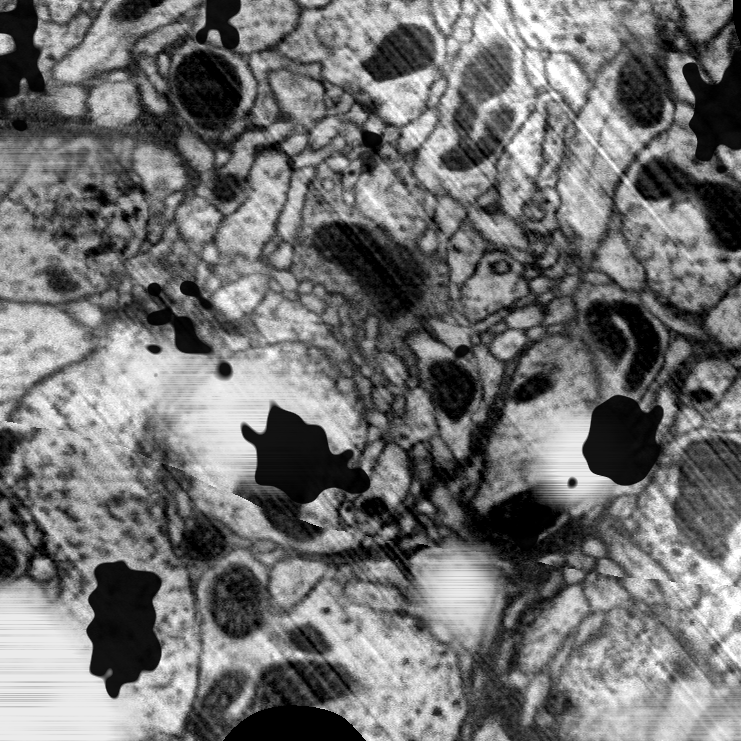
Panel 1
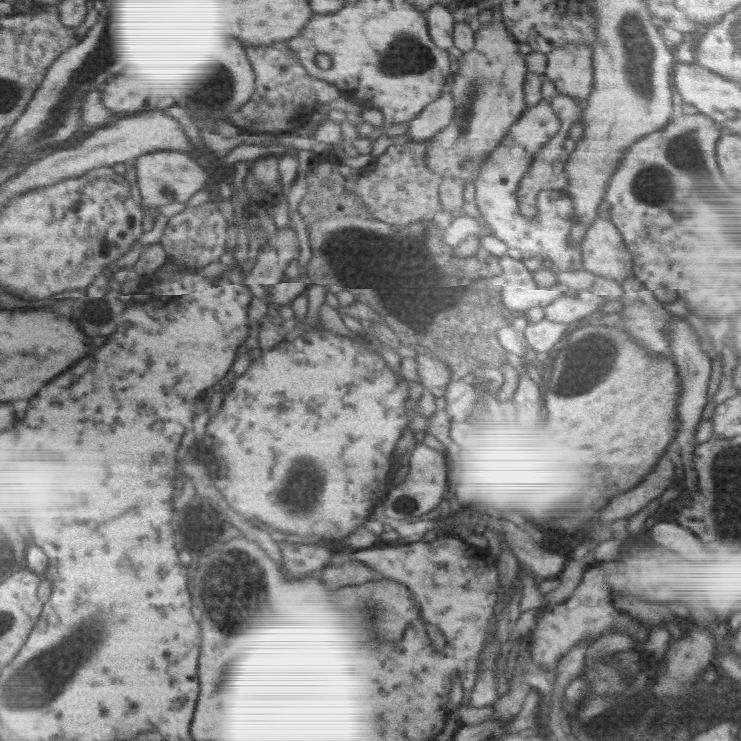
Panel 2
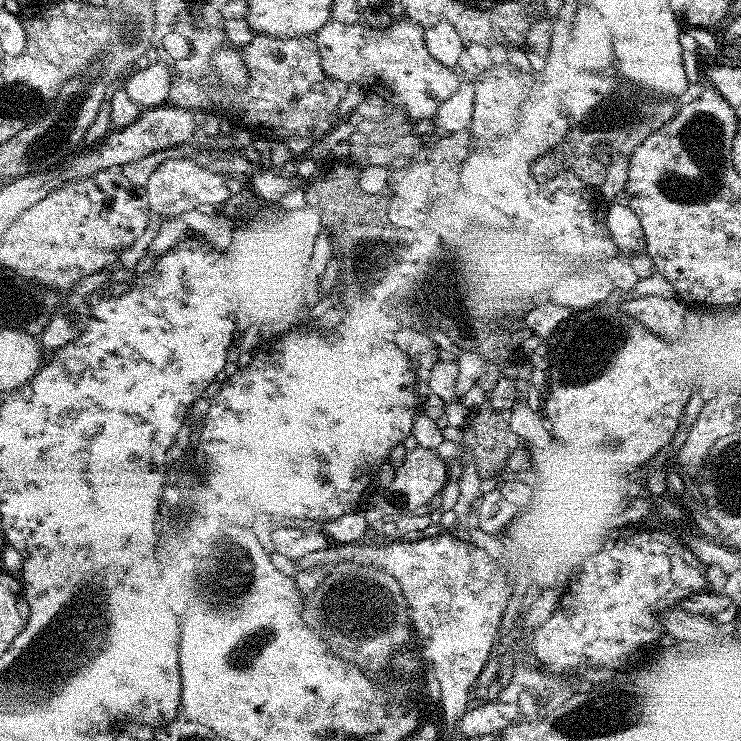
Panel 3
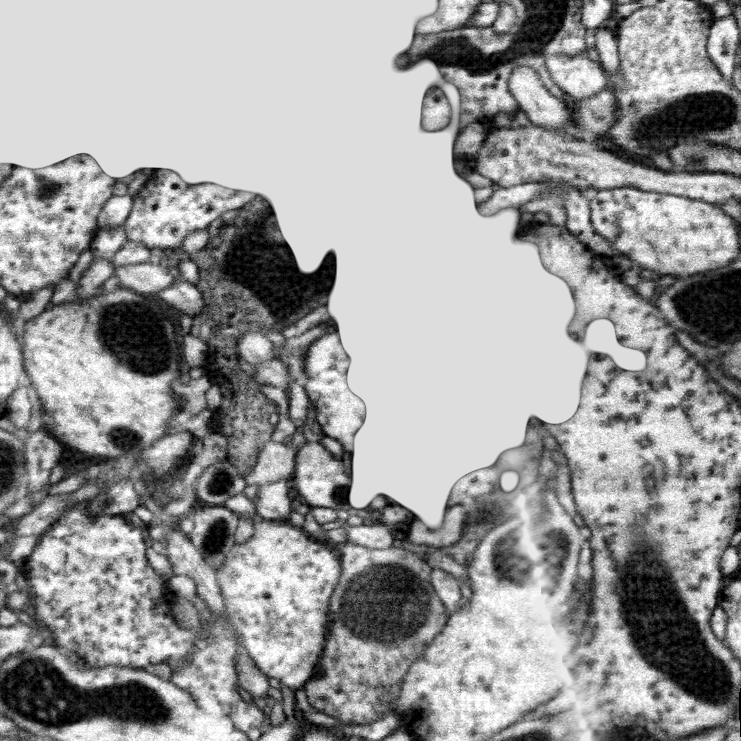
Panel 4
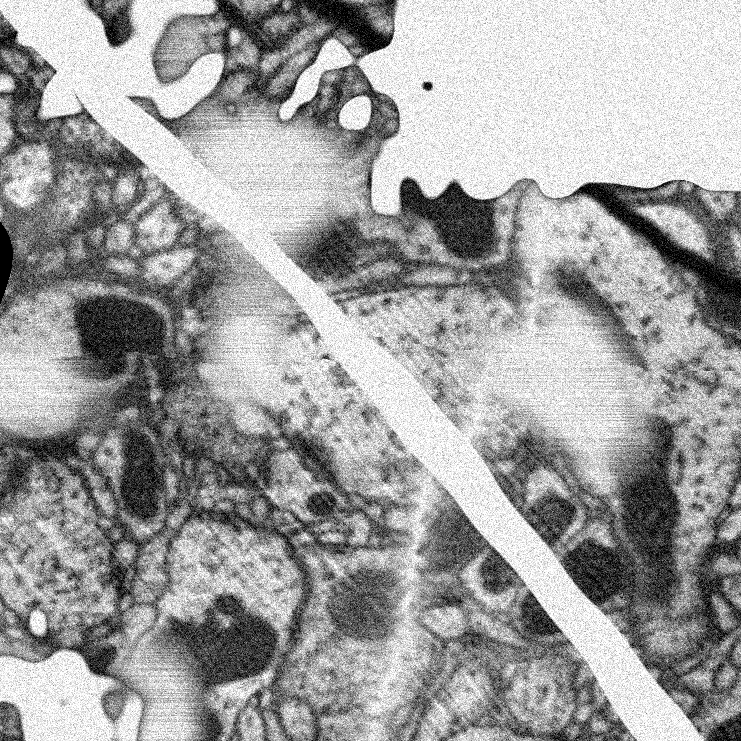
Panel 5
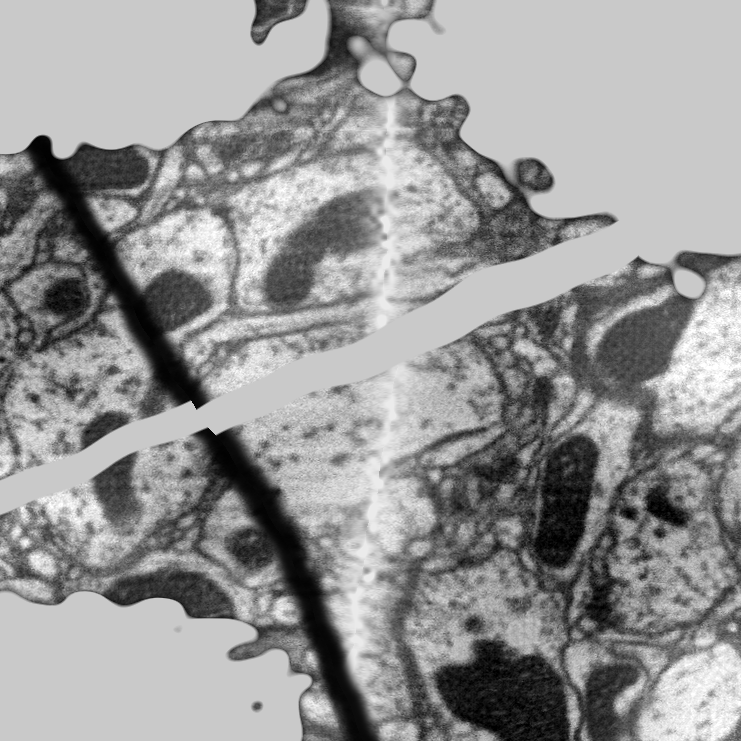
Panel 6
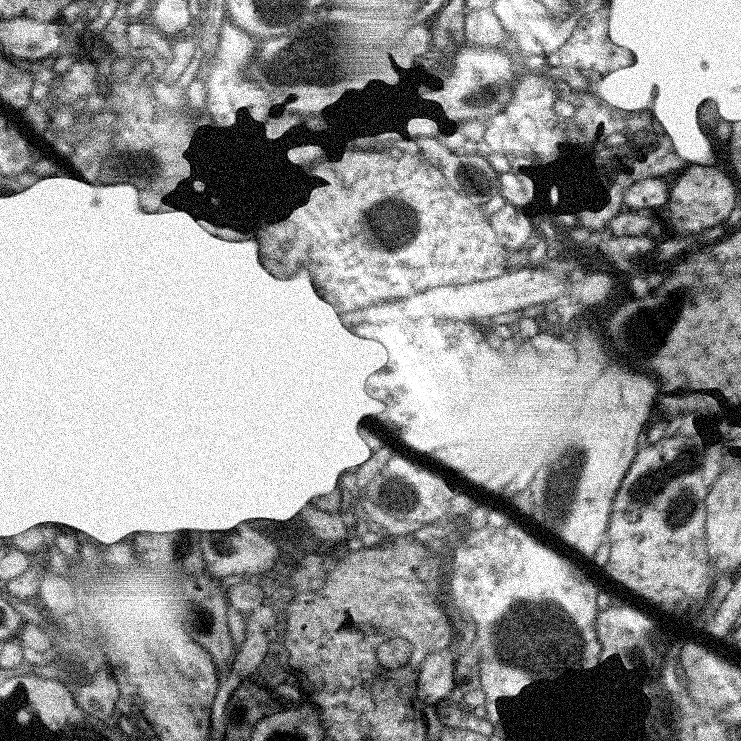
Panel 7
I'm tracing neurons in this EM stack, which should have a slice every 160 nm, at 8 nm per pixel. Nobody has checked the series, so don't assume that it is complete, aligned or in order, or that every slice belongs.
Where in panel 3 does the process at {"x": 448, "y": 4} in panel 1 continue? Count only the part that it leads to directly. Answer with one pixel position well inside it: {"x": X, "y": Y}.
{"x": 443, "y": 41}

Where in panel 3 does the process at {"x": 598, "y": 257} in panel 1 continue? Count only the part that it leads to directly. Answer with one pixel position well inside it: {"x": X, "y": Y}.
{"x": 624, "y": 225}

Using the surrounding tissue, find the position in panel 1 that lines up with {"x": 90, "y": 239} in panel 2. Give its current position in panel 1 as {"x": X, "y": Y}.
{"x": 90, "y": 235}

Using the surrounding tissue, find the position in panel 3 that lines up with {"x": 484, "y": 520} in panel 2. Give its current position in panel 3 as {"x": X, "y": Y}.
{"x": 475, "y": 515}

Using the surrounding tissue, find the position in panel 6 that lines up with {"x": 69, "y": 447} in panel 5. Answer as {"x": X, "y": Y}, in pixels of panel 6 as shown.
{"x": 640, "y": 465}

